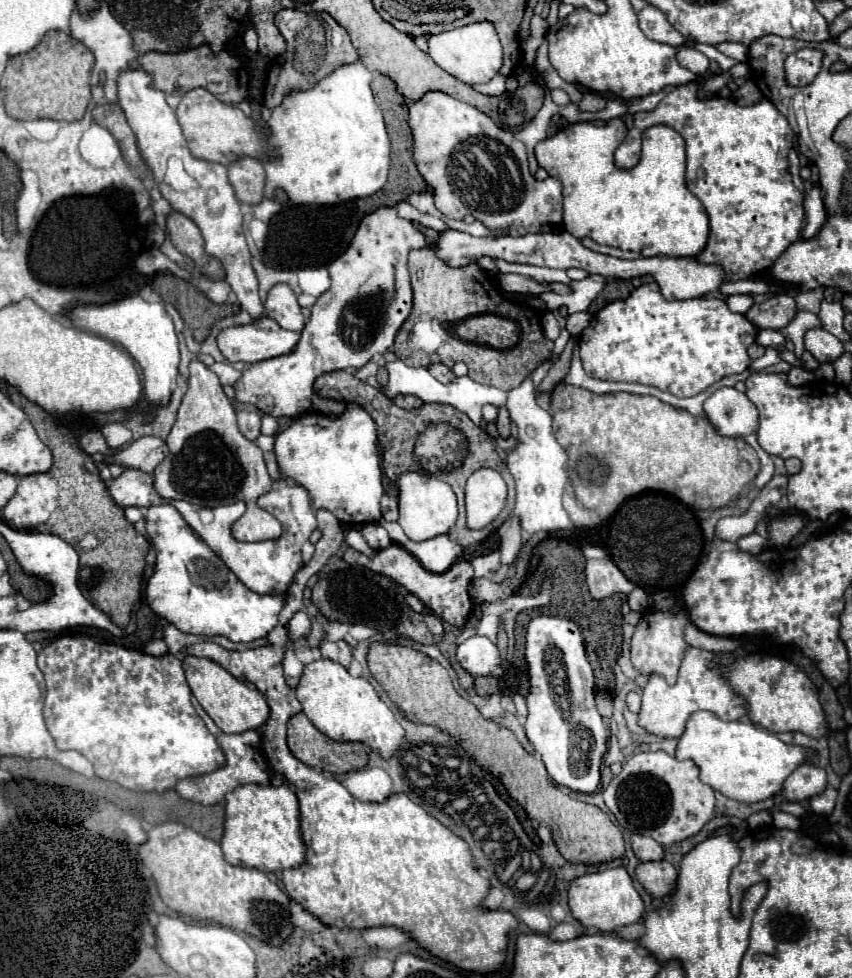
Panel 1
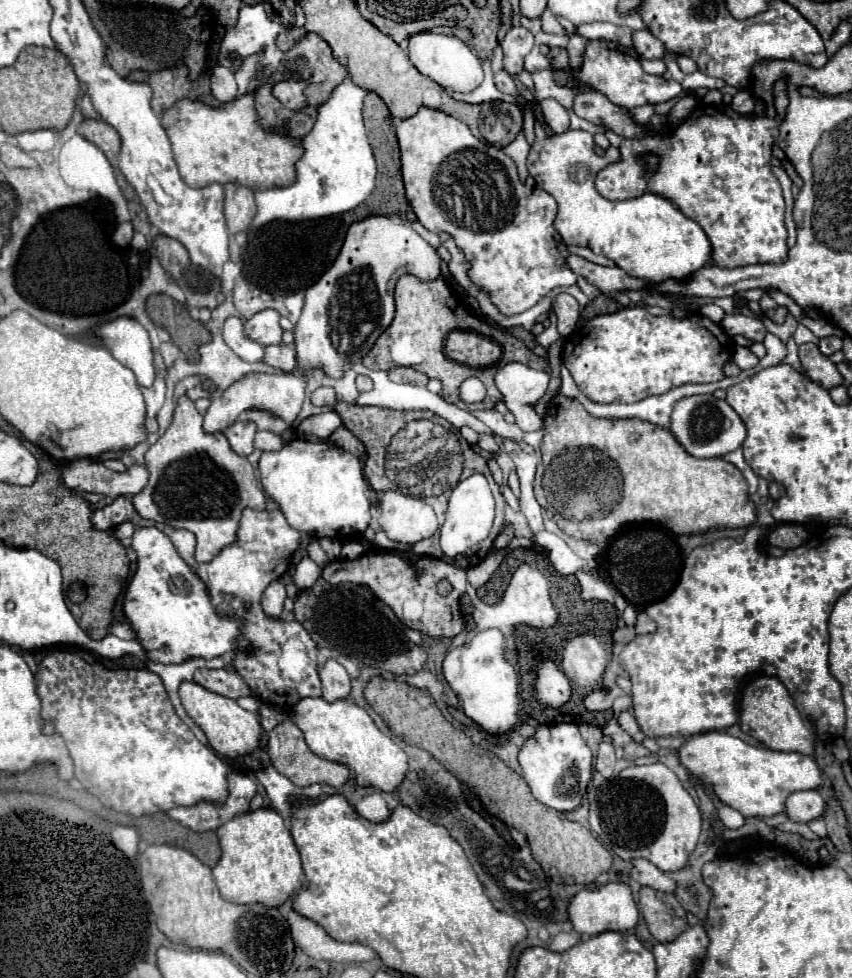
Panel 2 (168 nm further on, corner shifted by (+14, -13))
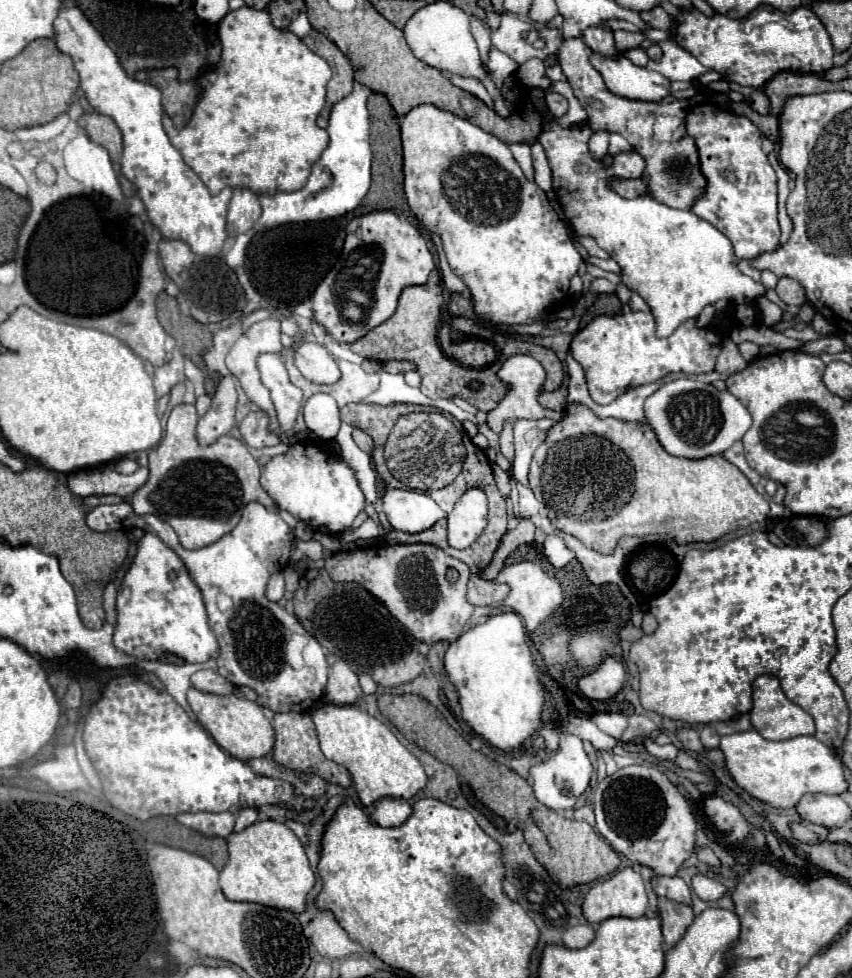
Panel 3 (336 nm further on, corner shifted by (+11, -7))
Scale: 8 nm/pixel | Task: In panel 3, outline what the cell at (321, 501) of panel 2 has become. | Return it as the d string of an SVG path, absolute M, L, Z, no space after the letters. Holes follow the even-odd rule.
M298 442L286 454L272 458L262 470L260 484L282 510L318 532L342 534L364 510L364 494L352 468L344 460L328 458L316 446L306 442Z

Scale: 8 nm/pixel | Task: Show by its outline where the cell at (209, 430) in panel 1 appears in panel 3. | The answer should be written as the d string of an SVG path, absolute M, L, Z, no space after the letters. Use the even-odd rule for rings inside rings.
M192 404L172 408L166 436L158 448L150 450L148 466L152 468L152 478L132 496L132 508L138 516L152 514L168 522L188 550L204 548L228 534L248 502L254 500L266 508L274 506L274 500L258 482L260 466L248 452L248 446L232 436L222 436L212 446L200 446L194 434L196 422L198 414Z

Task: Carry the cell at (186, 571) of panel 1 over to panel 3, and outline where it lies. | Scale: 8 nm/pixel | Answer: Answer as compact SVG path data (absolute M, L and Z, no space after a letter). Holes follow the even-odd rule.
M144 534L138 552L124 574L116 598L118 622L114 646L130 656L158 660L162 654L176 654L184 662L206 662L218 652L218 642L208 626L202 594L182 560L154 534Z

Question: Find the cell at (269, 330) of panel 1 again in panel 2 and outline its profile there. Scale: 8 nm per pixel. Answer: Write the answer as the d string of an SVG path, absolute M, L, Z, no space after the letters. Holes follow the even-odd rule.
M277 344L277 346L265 346L263 364L269 364L277 370L291 372L297 368L295 362L295 348L291 344Z

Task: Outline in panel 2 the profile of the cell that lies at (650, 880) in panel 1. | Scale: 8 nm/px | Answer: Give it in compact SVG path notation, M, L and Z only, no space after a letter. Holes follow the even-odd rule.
M643 886L639 890L639 906L655 940L671 942L679 936L679 928L673 926L673 920L685 918L685 912L673 894L657 892L649 886Z

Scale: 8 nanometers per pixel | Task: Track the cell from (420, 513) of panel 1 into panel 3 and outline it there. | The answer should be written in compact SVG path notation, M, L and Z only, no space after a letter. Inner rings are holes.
M404 488L386 490L382 496L382 506L392 528L408 534L428 530L446 516L428 494Z

